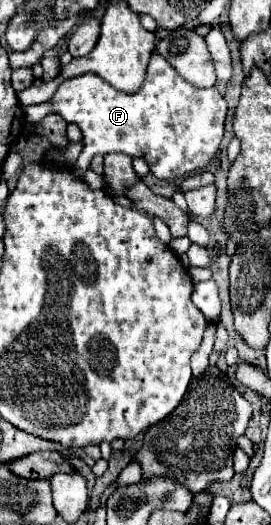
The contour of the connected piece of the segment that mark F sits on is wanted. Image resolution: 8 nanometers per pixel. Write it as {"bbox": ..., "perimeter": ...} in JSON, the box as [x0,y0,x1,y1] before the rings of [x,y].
{"bbox":[24,54,226,180],"perimeter":[[[152,54],[144,86],[136,94],[112,90],[108,82],[88,72],[62,82],[50,102],[26,106],[24,112],[28,122],[40,122],[48,112],[58,112],[66,122],[80,126],[84,147],[74,164],[80,176],[84,176],[92,156],[122,152],[144,158],[156,178],[176,180],[206,168],[214,158],[224,134],[226,108],[226,100],[214,86],[190,86],[164,58]]]}

